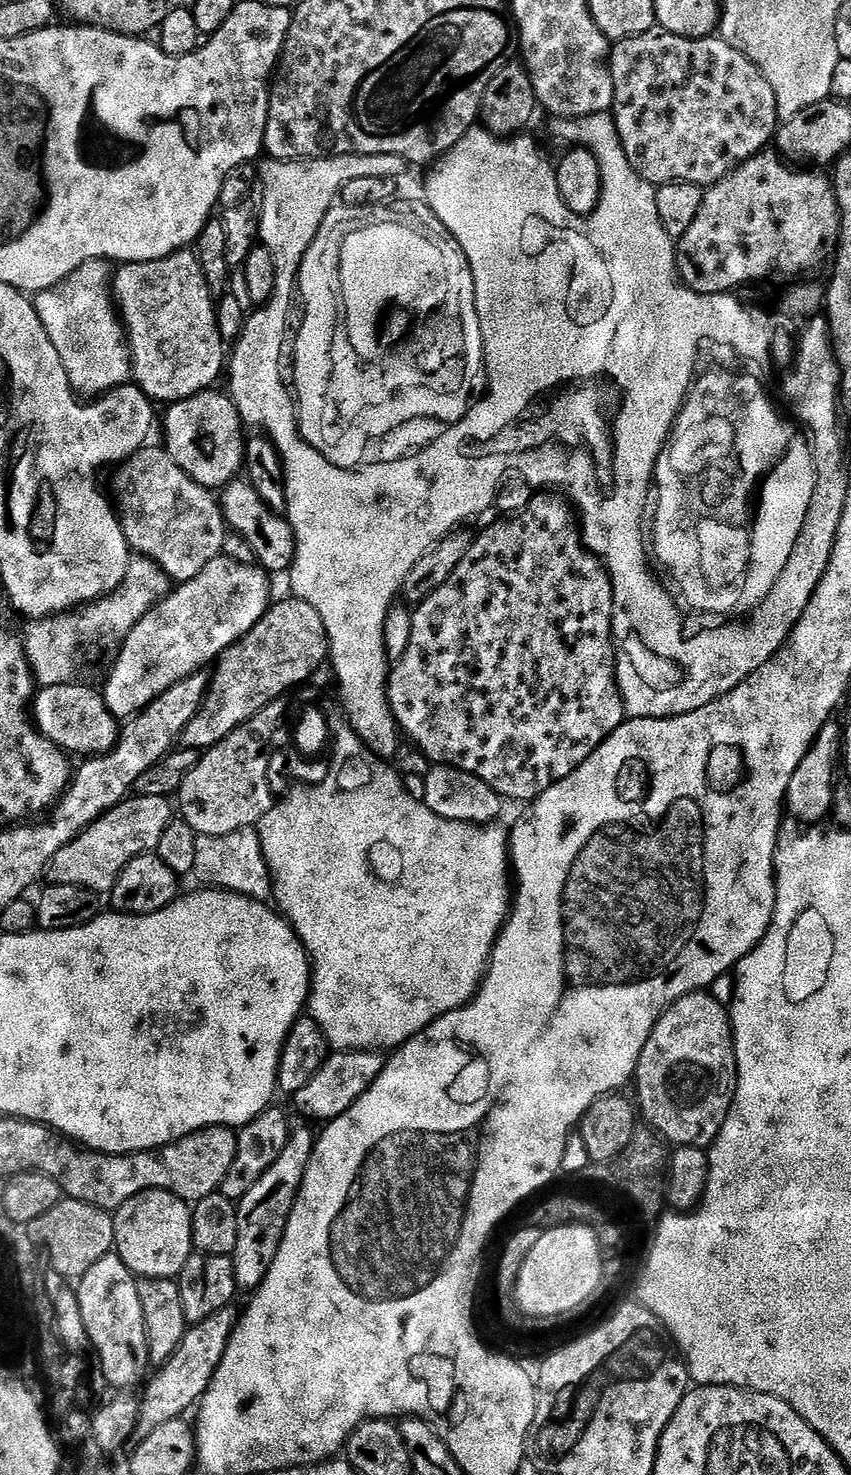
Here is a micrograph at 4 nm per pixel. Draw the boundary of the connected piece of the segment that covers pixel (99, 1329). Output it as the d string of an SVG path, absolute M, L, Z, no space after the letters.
M109 1254L98 1258L83 1277L75 1285L78 1298L78 1310L82 1310L82 1322L86 1326L88 1343L91 1351L96 1351L100 1359L98 1370L106 1374L108 1383L117 1389L127 1384L141 1383L140 1375L150 1368L148 1362L148 1335L146 1334L146 1318L142 1314L142 1298L138 1298L138 1280L126 1266L120 1256Z

